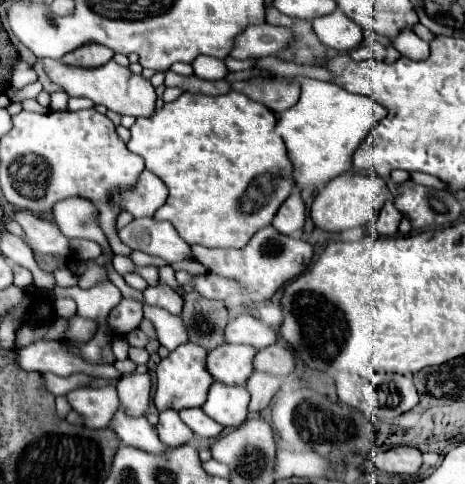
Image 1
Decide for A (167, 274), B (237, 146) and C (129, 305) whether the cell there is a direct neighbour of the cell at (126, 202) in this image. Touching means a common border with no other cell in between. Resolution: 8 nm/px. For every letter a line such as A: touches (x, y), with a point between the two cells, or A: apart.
A: apart
B: touches (165, 186)
C: apart

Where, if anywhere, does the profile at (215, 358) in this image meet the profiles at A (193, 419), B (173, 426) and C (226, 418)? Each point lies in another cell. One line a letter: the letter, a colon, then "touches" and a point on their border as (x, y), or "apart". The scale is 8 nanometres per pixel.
A: apart
B: apart
C: touches (228, 384)

